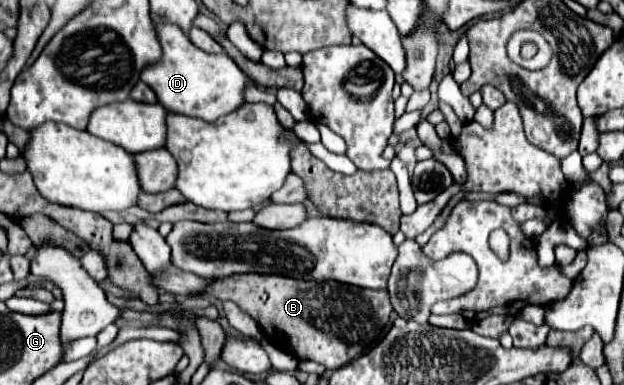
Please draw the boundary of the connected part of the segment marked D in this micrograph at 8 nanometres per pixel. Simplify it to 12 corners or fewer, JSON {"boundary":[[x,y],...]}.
{"boundary":[[157,24],[161,64],[141,80],[169,112],[205,122],[259,86],[225,52]]}

